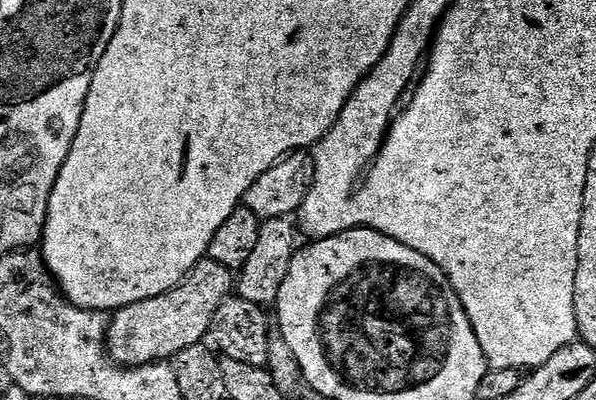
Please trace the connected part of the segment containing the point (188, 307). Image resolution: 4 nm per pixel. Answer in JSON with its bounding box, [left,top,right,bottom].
[107,261,237,367]

